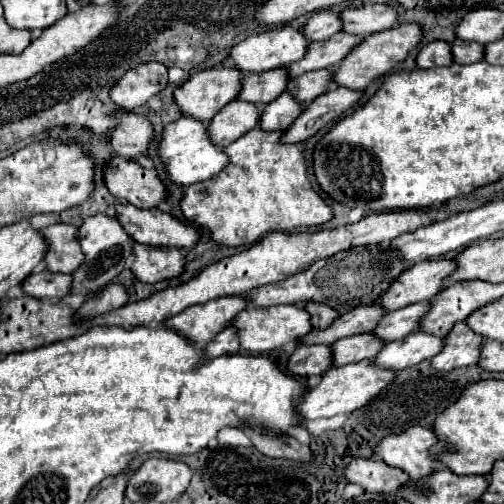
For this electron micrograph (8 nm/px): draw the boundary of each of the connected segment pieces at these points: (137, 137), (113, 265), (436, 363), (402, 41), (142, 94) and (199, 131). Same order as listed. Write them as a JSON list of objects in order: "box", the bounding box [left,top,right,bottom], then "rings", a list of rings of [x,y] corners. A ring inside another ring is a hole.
[{"box":[110,112,154,160],"rings":[[[120,112],[114,116],[122,118],[122,122],[112,132],[112,140],[110,140],[114,152],[118,152],[128,160],[136,160],[138,156],[144,156],[154,138],[152,124],[140,114]]]},{"box":[72,214,134,292],"rings":[[[94,214],[88,216],[84,220],[84,224],[80,226],[80,246],[86,254],[86,260],[82,262],[82,266],[72,274],[72,292],[96,292],[100,290],[104,284],[108,284],[110,280],[114,280],[120,270],[124,268],[126,256],[132,254],[134,248],[134,240],[126,234],[126,230],[122,228],[122,224],[118,222],[116,216],[106,216],[106,214]]]},{"box":[430,322,484,372],"rings":[[[458,322],[458,326],[454,326],[448,336],[450,342],[446,342],[446,350],[442,350],[442,354],[436,354],[430,360],[436,370],[448,372],[480,362],[480,346],[484,342],[484,336],[476,334],[470,326],[466,326],[466,322]]]},{"box":[334,24,424,90],"rings":[[[400,24],[390,30],[370,34],[362,44],[358,44],[340,62],[338,70],[334,72],[334,82],[338,82],[340,86],[346,86],[346,88],[352,88],[352,90],[364,90],[374,80],[386,76],[394,66],[402,64],[406,60],[406,56],[410,54],[410,50],[414,50],[422,42],[422,38],[424,38],[424,32],[422,32],[420,24]]]},{"box":[110,62,168,110],"rings":[[[148,62],[138,66],[138,70],[130,70],[114,90],[110,90],[112,100],[124,110],[132,110],[136,106],[146,104],[152,96],[164,90],[168,84],[168,66],[160,62]]]},{"box":[158,116,230,186],"rings":[[[182,116],[164,128],[158,154],[168,170],[170,180],[176,184],[182,184],[182,186],[190,186],[198,180],[208,180],[208,178],[216,176],[220,170],[224,170],[230,162],[226,152],[220,146],[212,144],[206,124],[202,124],[200,120],[196,120],[192,116]]]}]

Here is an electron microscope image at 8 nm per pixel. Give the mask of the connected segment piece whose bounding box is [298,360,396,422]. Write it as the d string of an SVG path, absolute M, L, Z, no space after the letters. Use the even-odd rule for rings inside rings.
M362 360L362 362L330 368L322 376L320 384L310 388L308 394L304 394L304 400L298 402L298 414L302 414L302 420L308 422L308 420L316 420L316 418L330 418L336 414L354 412L354 410L362 408L370 398L374 398L380 390L384 390L390 382L394 382L394 378L396 378L394 370L374 366L372 360Z

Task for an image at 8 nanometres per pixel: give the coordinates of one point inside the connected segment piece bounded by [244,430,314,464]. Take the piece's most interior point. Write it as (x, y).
(288, 448)

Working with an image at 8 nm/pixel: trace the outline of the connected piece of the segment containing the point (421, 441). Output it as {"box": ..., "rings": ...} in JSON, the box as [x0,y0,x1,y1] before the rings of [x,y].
{"box":[374,426,438,480],"rings":[[[412,426],[408,432],[386,436],[374,452],[386,464],[406,470],[412,480],[422,480],[436,470],[438,458],[432,454],[436,444],[438,436],[430,428]]]}

